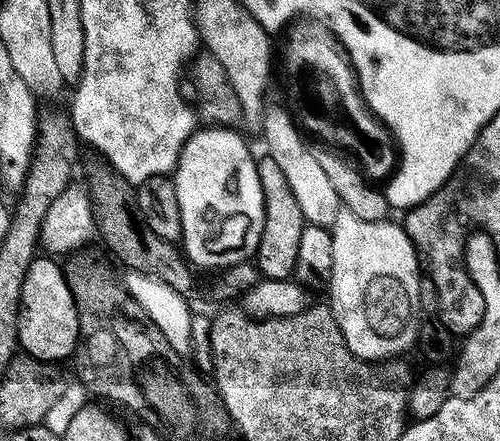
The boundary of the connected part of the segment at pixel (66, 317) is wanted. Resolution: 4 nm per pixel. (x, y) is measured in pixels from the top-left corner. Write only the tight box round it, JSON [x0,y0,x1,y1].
[19,258,78,362]

